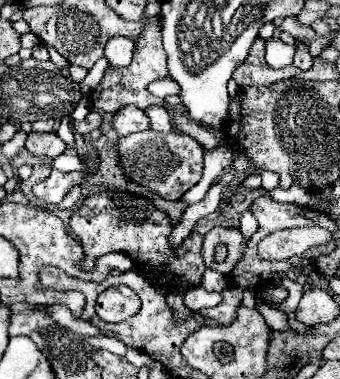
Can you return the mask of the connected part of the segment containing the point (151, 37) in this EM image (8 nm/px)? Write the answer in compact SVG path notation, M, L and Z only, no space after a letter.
M148 19L144 21L144 31L138 35L138 39L134 41L134 57L132 63L128 67L108 67L102 81L98 83L96 91L92 93L92 105L98 111L108 111L108 113L116 113L126 105L136 105L140 109L146 109L150 105L159 105L160 98L152 95L148 91L148 85L156 79L166 79L168 75L168 67L166 67L166 51L162 47L162 35L160 35L160 21L158 19Z

